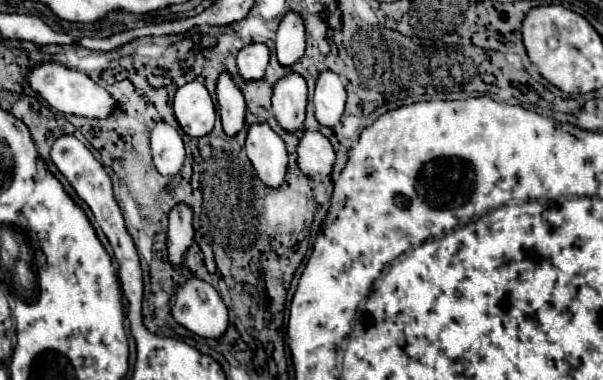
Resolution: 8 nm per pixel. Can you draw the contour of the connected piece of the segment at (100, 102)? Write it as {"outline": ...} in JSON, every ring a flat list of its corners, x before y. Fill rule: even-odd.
{"outline":[[40,64,30,68,28,72,28,84,58,112,62,114,74,114,74,116,84,116,84,118,98,118,106,120,118,110,118,102,112,98,112,94,96,84,92,78,78,70,64,68,60,64]]}

